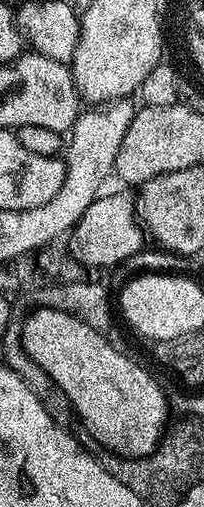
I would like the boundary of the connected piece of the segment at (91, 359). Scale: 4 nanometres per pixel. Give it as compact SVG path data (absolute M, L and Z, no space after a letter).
M53 308L34 309L23 320L23 350L65 392L71 401L71 409L77 415L78 421L89 428L91 441L97 447L122 458L144 458L155 451L156 446L163 441L165 431L169 426L169 394L159 387L159 382L139 362L134 362L127 354L115 350L113 343L107 339L106 333L89 328L77 316L69 312L61 312Z

